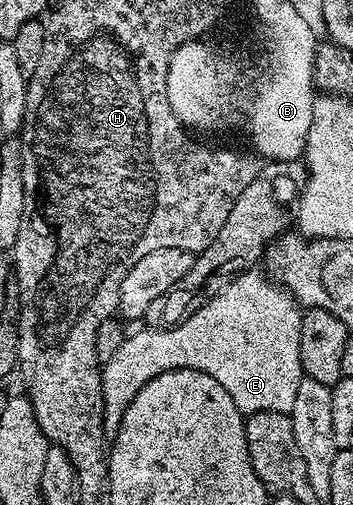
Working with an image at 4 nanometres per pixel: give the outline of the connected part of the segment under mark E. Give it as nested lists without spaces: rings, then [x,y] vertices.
[[[252,269],[242,272],[235,276],[223,290],[217,292],[204,307],[192,311],[182,323],[178,326],[148,326],[148,331],[135,331],[111,356],[106,356],[103,368],[103,402],[105,404],[105,415],[108,420],[122,420],[127,414],[127,408],[130,407],[133,397],[137,397],[137,393],[141,393],[141,389],[145,385],[149,385],[149,381],[153,381],[153,377],[157,377],[166,371],[173,369],[193,369],[194,371],[203,371],[207,375],[212,375],[221,386],[225,389],[225,393],[229,393],[229,397],[233,397],[233,401],[239,407],[239,410],[244,413],[252,411],[285,411],[291,412],[293,409],[293,400],[297,397],[297,385],[301,385],[303,380],[303,366],[301,365],[301,321],[303,320],[303,311],[298,303],[291,295],[291,292],[286,287],[275,282],[274,279],[266,274],[260,273],[258,270]]]

